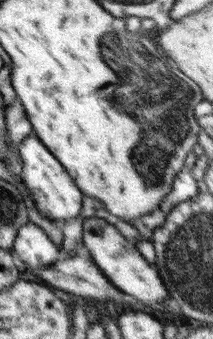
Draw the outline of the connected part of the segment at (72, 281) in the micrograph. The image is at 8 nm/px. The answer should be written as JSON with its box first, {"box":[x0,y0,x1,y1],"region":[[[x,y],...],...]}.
{"box":[32,256,120,302],"region":[[[80,256],[63,257],[56,260],[50,265],[41,267],[36,271],[32,271],[32,275],[40,277],[46,285],[54,289],[56,292],[64,291],[86,299],[94,299],[105,302],[106,300],[120,301],[120,291],[112,287],[109,279],[100,271],[100,268],[95,264],[94,259],[85,260]]]}

